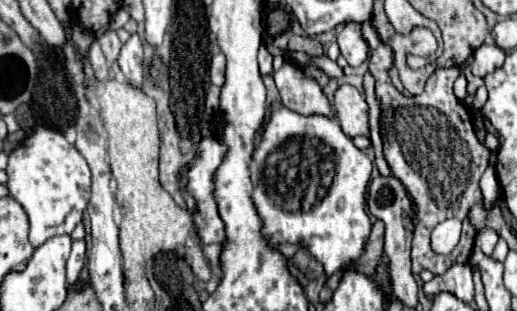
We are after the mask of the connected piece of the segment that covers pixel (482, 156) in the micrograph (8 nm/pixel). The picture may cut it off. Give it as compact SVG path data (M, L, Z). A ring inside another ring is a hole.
M379 44L369 58L369 72L377 80L375 92L381 98L381 136L385 146L385 160L393 176L405 184L413 204L417 206L419 218L411 250L413 274L419 274L421 270L445 274L453 264L463 264L471 256L477 232L469 222L469 210L481 200L479 178L489 164L489 150L479 144L475 136L471 110L459 102L453 92L453 84L459 76L457 66L437 70L427 80L425 94L403 96L389 78L389 64L393 64L393 52L387 44ZM453 216L463 222L461 240L451 254L435 254L429 240L431 230L439 222Z

